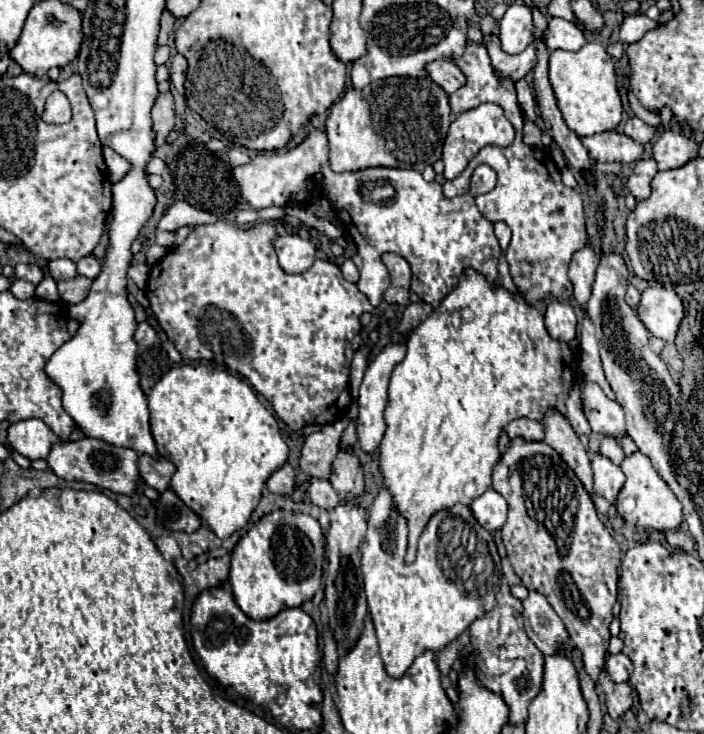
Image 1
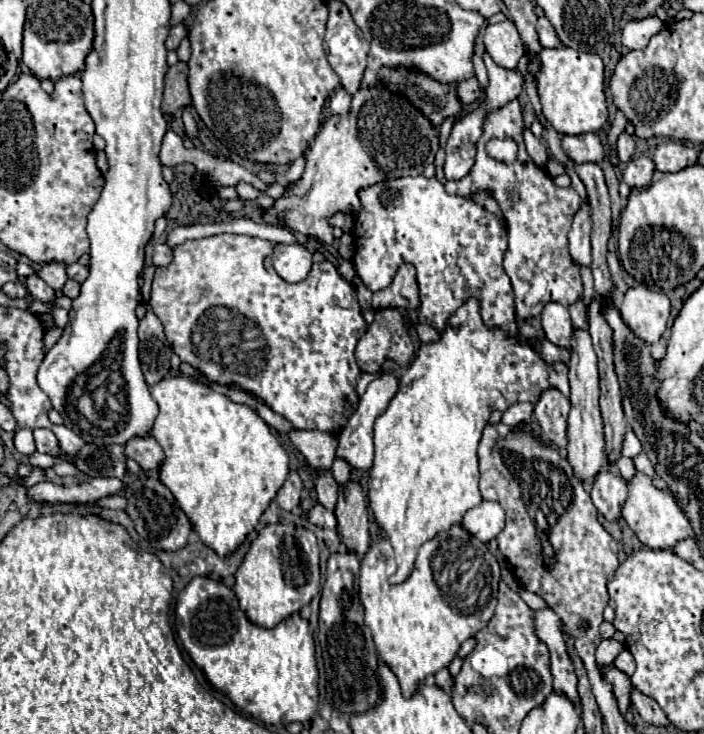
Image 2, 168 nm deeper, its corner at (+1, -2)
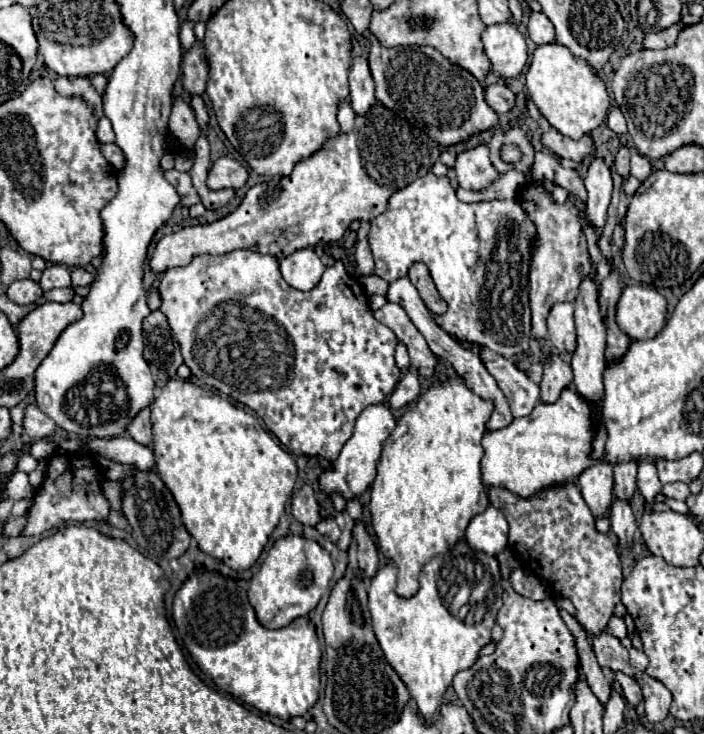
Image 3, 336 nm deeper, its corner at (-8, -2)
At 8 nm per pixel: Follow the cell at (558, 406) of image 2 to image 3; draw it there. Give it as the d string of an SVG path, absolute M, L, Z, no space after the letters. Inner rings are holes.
M557 354L543 360L543 380L541 380L541 402L551 404L559 398L561 390L573 382L573 372L567 362Z

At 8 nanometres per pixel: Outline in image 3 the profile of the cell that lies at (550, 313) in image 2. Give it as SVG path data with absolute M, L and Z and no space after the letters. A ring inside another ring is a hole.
M557 302L547 318L549 340L561 352L575 352L575 324L573 324L573 304L571 302Z

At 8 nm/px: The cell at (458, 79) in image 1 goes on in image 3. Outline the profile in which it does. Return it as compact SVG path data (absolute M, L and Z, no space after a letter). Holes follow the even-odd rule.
M503 84L487 86L485 88L485 94L487 94L487 104L495 112L499 112L499 114L511 112L515 108L515 94L507 86L503 86Z

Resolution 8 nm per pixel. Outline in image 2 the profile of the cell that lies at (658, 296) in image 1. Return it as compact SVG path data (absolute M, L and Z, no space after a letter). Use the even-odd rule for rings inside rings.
M636 286L624 294L620 314L638 338L654 344L666 332L670 300L662 292L652 292L646 286Z

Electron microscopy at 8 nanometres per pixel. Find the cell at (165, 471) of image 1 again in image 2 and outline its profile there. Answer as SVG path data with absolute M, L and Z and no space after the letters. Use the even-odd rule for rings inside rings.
M132 438L130 442L126 442L124 448L126 448L126 456L136 460L146 474L154 474L160 470L164 452L154 438Z

